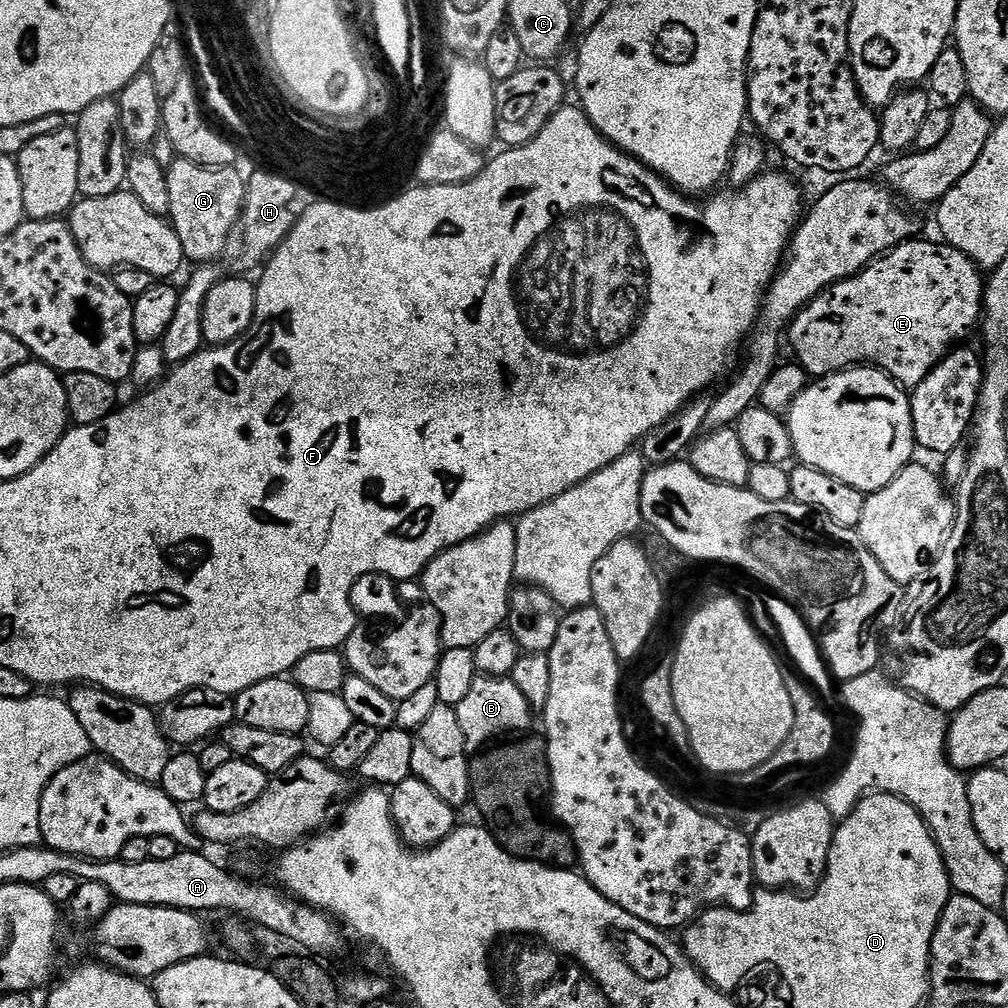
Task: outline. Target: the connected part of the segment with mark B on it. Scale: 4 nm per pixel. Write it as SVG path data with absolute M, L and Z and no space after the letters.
M477 675L474 686L470 686L470 691L466 693L466 698L462 698L462 702L458 702L454 707L458 714L458 726L462 726L464 744L470 750L483 749L485 746L507 737L504 736L507 732L516 732L512 734L527 733L531 729L528 727L531 726L532 716L534 716L534 710L526 702L526 697L522 695L522 690L518 690L518 686L514 686L514 682L507 676Z

